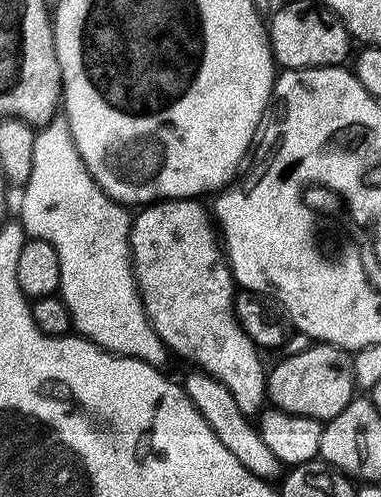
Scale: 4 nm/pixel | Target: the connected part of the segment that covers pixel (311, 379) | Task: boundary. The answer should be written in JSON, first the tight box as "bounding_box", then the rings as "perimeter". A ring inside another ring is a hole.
{"bounding_box":[266,344,356,420],"perimeter":[[[313,344],[296,354],[287,354],[276,364],[270,367],[266,375],[267,398],[270,405],[277,410],[284,410],[290,414],[300,414],[306,418],[317,418],[326,420],[337,416],[345,404],[349,404],[356,393],[355,377],[351,371],[352,355],[344,350],[342,346],[332,346],[330,344]]]}

